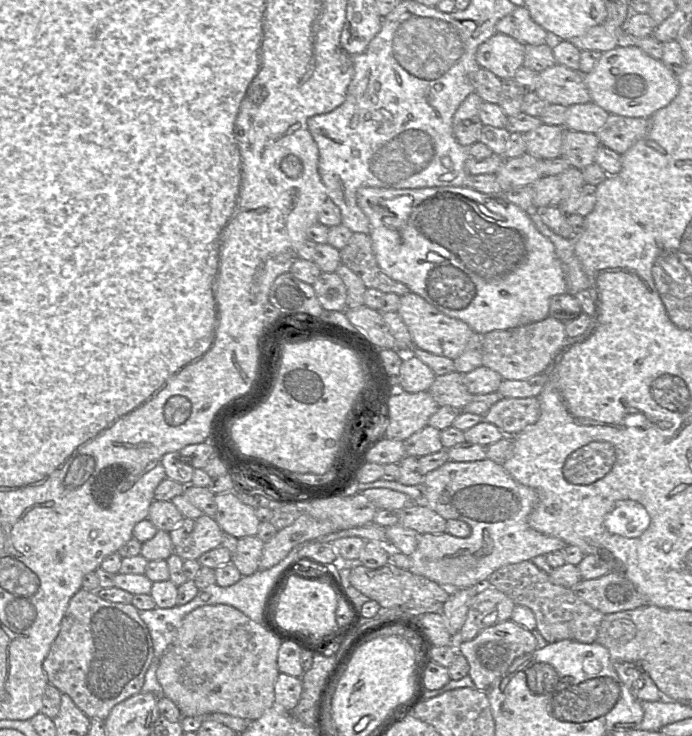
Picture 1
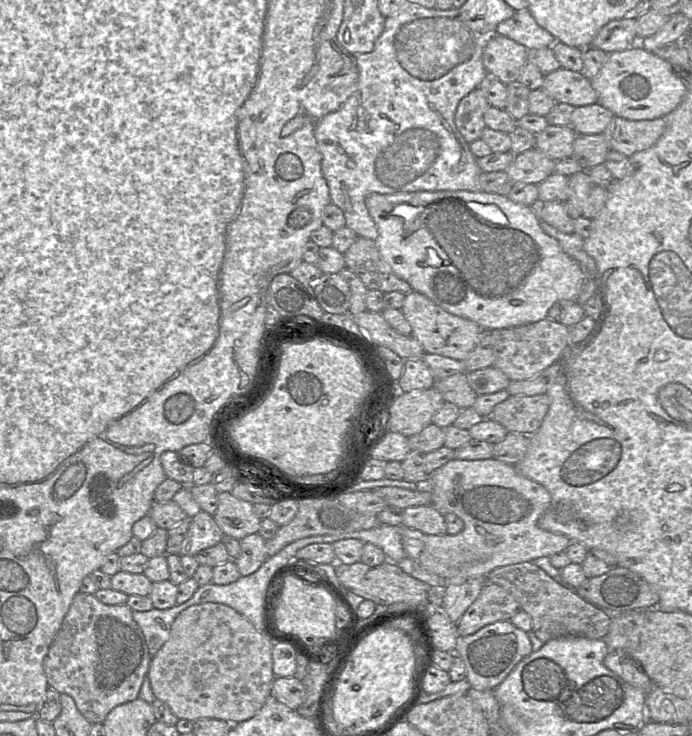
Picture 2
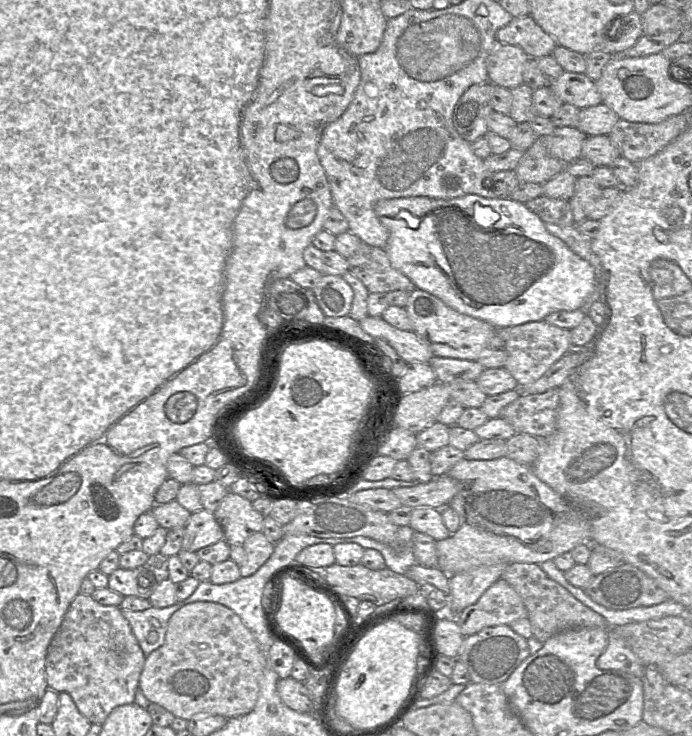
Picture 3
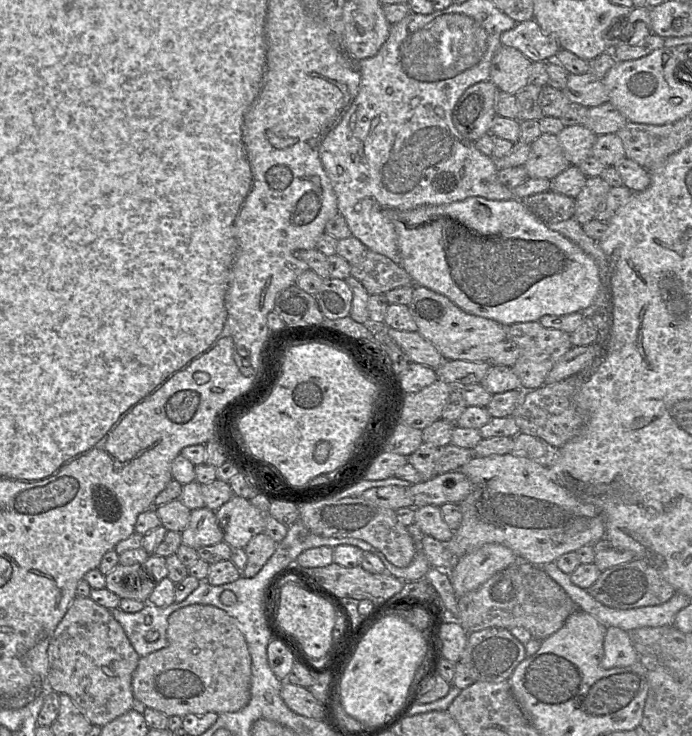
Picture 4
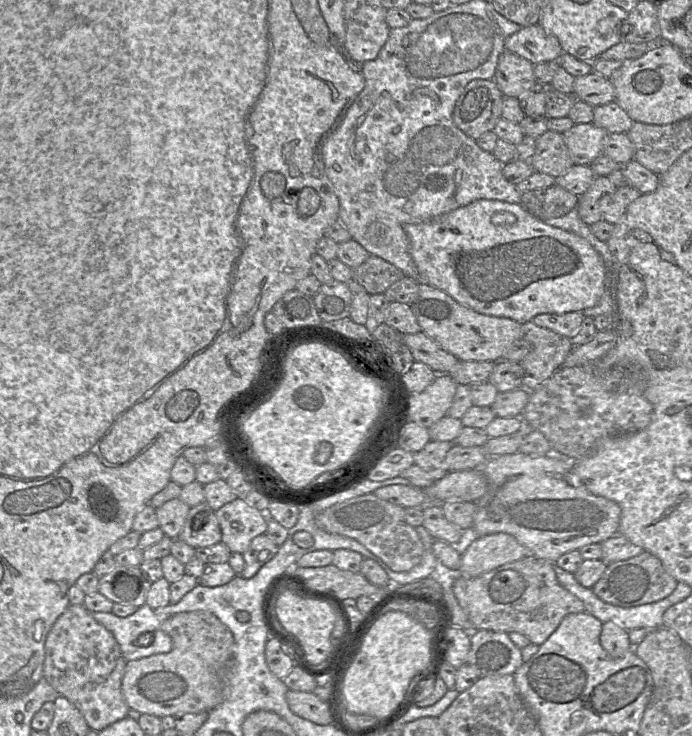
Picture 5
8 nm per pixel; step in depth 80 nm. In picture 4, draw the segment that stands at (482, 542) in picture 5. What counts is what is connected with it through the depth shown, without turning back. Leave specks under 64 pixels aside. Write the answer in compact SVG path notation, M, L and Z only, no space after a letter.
M488 543L473 552L456 560L456 565L449 572L451 582L457 597L477 589L495 573L516 564L518 556L507 546L499 543Z

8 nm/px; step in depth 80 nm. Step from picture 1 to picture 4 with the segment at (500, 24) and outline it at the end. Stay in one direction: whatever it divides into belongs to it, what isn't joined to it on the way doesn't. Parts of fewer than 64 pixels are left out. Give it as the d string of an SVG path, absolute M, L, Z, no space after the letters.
M534 19L517 23L501 35L501 45L515 48L531 62L555 60L560 51L557 40L545 34Z

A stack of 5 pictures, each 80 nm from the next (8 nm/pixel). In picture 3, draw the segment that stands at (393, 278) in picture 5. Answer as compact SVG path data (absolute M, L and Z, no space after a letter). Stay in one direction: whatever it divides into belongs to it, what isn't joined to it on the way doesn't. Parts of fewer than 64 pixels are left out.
M361 242L347 262L348 271L365 285L369 293L394 290L410 293L416 288L409 278L392 267L384 248Z

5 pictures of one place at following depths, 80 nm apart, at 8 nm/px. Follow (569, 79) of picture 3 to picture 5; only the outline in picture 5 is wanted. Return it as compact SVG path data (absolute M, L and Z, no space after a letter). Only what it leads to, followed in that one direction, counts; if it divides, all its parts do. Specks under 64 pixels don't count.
M592 71L575 78L573 97L596 107L615 101L615 88L609 78Z

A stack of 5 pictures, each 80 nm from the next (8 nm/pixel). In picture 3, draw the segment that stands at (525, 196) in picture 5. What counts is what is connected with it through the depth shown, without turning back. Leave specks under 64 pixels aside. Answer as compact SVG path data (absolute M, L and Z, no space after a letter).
M541 195L524 204L530 211L536 214L544 224L556 224L559 226L571 226L575 224L568 200Z

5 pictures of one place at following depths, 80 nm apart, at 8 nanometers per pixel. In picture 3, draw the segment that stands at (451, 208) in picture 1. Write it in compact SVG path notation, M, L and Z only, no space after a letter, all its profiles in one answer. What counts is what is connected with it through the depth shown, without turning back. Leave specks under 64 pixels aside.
M467 194L452 199L394 198L378 201L374 210L389 232L384 249L394 269L409 278L416 288L495 328L541 321L554 312L580 309L594 290L594 267L552 235L525 204L509 197L491 199Z

